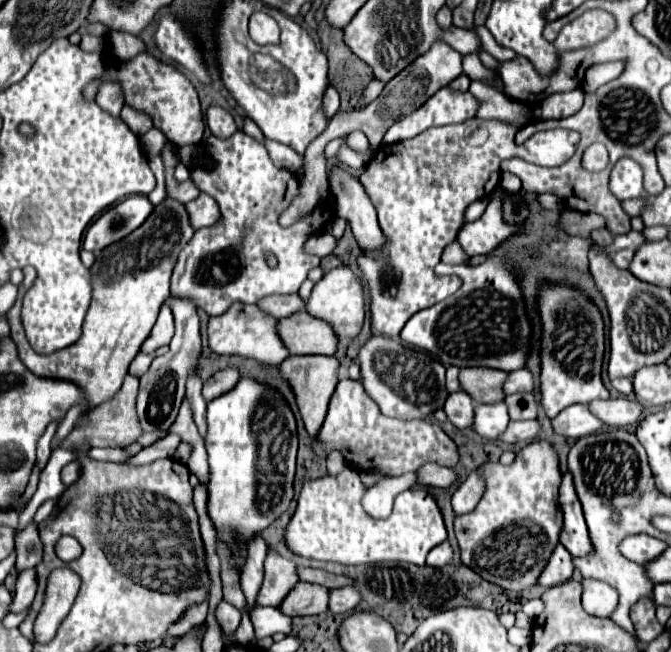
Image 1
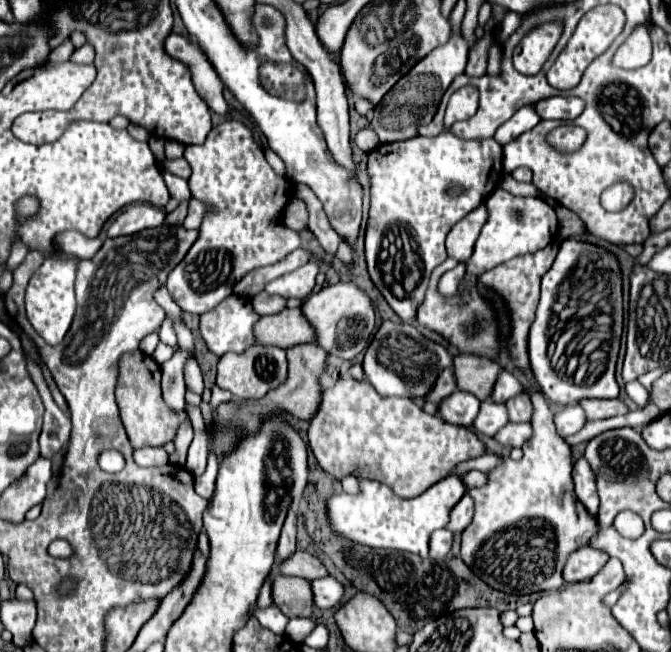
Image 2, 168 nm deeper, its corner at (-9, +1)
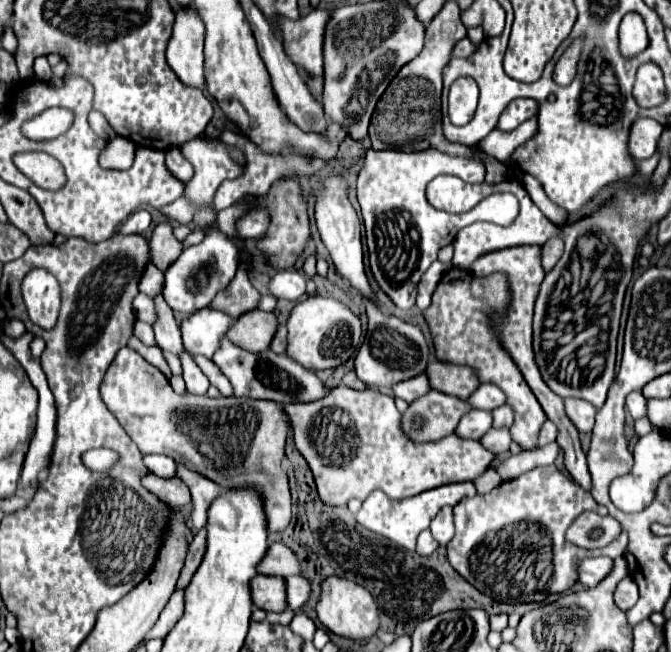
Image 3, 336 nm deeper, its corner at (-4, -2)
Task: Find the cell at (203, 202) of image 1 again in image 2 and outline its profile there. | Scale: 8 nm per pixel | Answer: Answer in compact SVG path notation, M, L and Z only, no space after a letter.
M192 198L192 200L190 200L190 206L188 206L188 216L186 216L186 220L184 220L184 226L186 226L188 230L190 230L190 228L200 228L202 218L206 216L206 212L208 212L206 204L204 204L204 202L198 202L196 198Z

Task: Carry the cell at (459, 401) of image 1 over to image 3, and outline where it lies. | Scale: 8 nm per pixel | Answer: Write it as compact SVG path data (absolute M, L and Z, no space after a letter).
M429 391L425 397L409 403L401 417L401 431L411 441L439 441L455 431L459 419L469 411L469 403L439 391Z

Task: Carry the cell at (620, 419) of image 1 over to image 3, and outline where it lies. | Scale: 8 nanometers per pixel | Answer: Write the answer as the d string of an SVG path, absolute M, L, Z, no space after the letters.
M565 399L565 413L581 433L589 433L595 423L597 409L583 399Z

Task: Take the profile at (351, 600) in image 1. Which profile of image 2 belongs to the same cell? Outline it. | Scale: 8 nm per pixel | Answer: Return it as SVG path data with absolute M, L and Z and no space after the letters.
M332 576L312 580L312 590L314 590L314 604L320 610L334 608L344 598L344 586Z

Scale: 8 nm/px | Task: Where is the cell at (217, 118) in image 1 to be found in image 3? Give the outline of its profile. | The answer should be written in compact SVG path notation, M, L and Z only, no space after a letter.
M179 9L173 25L173 35L167 47L167 63L177 77L191 87L203 89L203 37L205 25L197 9Z

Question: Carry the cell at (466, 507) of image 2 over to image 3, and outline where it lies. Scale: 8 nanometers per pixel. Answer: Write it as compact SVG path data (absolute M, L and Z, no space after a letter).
M445 507L441 513L431 521L431 535L439 545L447 545L453 539L455 527L453 527L453 509Z

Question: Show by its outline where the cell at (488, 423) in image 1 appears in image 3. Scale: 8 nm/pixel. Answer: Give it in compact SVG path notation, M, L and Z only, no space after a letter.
M471 409L465 417L461 417L459 425L457 425L457 437L465 437L465 439L481 439L489 429L491 429L491 413L489 411L479 411L479 409Z

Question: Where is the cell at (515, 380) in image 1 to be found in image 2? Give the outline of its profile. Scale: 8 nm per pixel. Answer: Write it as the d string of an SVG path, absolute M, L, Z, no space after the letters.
M504 370L496 380L496 386L494 386L494 392L492 392L492 400L494 402L506 402L506 400L518 396L520 392L524 392L524 386L520 384L520 380L512 372Z

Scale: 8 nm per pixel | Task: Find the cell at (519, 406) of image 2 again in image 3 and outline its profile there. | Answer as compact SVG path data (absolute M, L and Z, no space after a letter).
M509 405L497 407L493 411L493 427L511 427L513 425L513 411Z

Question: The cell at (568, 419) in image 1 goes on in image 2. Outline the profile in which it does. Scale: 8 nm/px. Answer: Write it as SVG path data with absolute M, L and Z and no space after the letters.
M570 404L554 414L554 422L556 422L558 434L562 438L566 438L566 436L580 432L584 428L584 424L588 422L588 418L584 416L584 410L580 404Z

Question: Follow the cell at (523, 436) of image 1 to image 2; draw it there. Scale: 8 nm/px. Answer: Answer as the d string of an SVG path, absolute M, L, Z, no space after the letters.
M508 422L494 438L496 438L500 444L508 444L508 446L520 448L530 436L532 436L532 426L530 426L530 422Z

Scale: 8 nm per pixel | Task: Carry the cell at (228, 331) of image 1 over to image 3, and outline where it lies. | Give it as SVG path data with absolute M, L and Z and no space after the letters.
M201 309L185 319L179 329L183 337L183 347L191 355L213 357L215 349L219 347L221 337L225 337L227 329L235 323L229 315L215 311L215 309Z

